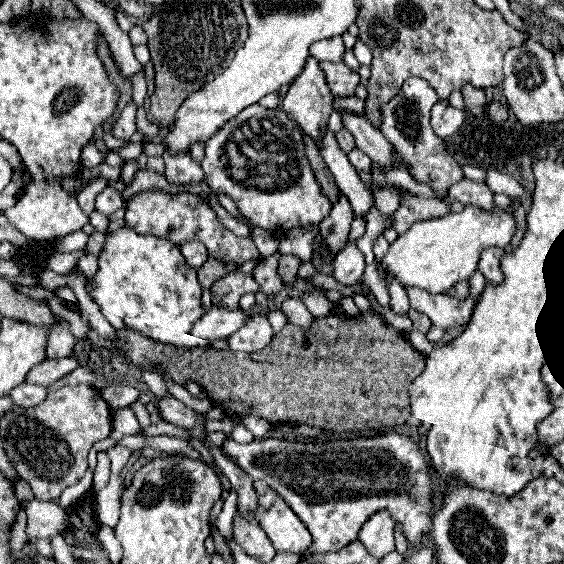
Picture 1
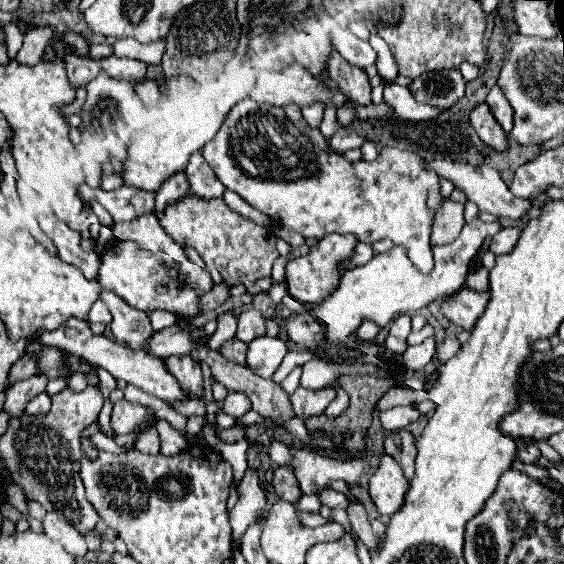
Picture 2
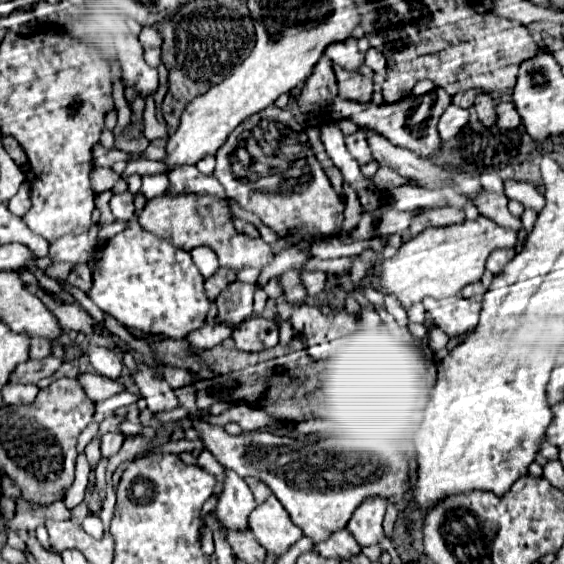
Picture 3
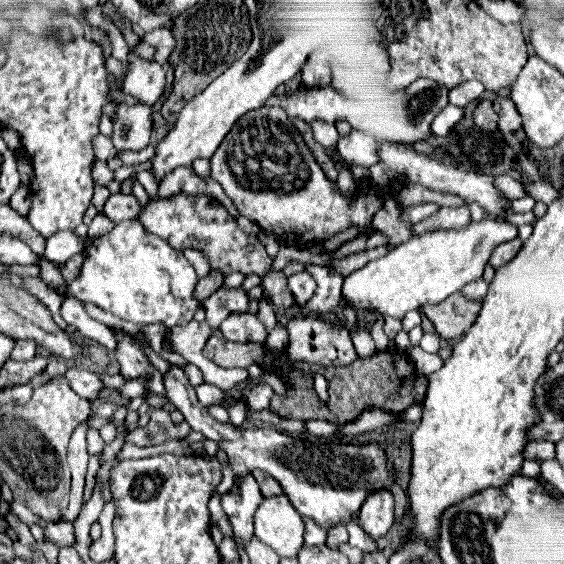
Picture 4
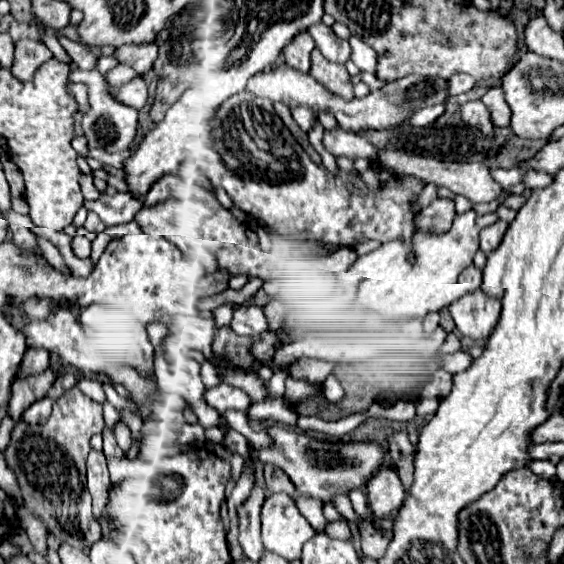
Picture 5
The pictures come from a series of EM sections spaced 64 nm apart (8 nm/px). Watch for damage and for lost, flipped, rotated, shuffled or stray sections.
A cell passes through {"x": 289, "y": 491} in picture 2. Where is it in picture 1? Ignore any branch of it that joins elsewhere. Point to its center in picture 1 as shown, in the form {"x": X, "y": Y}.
{"x": 267, "y": 496}

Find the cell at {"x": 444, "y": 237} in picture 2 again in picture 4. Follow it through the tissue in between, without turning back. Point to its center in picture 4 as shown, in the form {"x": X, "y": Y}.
{"x": 447, "y": 218}

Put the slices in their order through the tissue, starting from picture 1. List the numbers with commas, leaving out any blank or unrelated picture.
1, 3, 4, 5, 2

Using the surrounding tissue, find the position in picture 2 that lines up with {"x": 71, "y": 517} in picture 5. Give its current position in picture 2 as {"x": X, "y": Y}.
{"x": 64, "y": 494}

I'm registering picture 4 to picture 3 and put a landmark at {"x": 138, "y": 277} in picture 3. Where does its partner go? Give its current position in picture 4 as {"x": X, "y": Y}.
{"x": 131, "y": 274}

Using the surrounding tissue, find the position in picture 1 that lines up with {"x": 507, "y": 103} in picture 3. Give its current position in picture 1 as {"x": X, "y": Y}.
{"x": 496, "y": 98}

